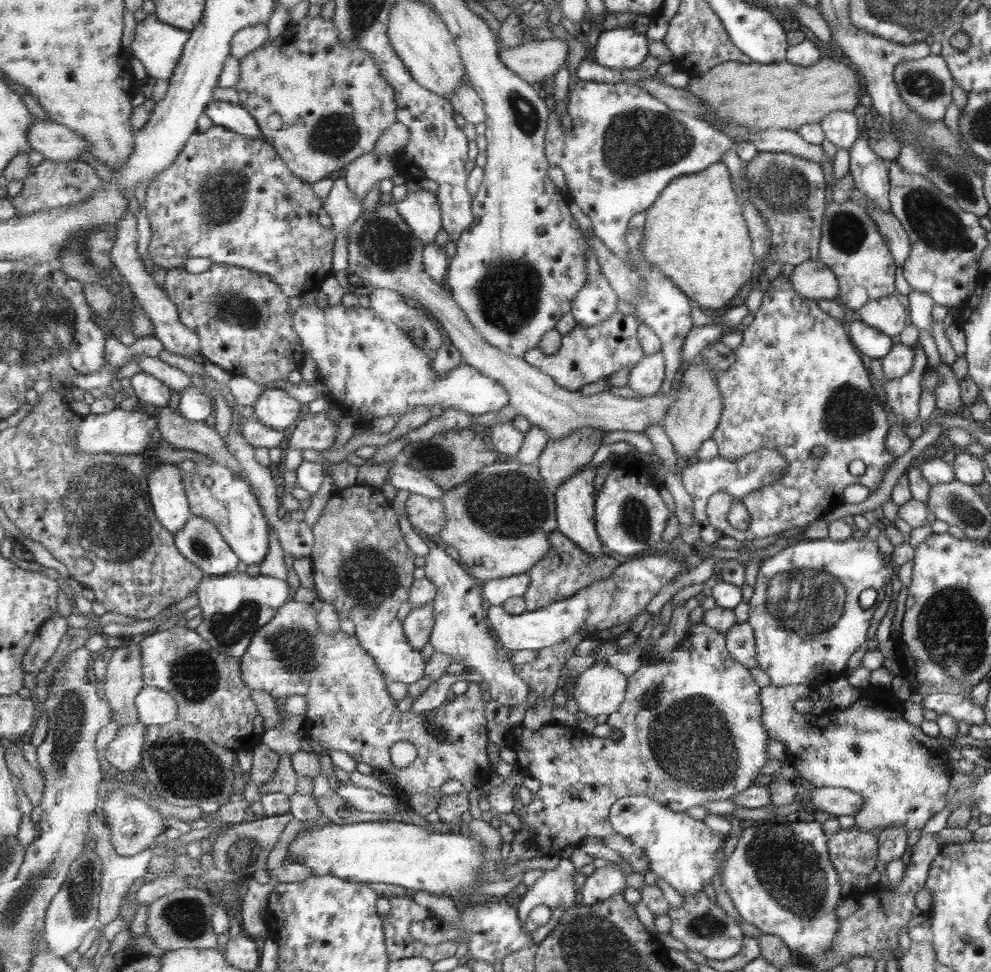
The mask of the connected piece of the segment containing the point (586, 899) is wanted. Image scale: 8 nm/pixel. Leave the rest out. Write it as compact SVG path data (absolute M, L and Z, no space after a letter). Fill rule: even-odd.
M609 864L596 869L584 882L583 903L595 904L623 893L627 888L627 874L618 865Z

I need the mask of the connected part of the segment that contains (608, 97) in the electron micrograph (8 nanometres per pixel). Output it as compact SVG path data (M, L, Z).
M578 80L572 88L568 108L568 114L571 114L573 120L572 129L565 133L559 119L551 112L546 135L549 164L563 170L571 200L589 216L594 234L631 266L634 264L632 250L628 245L628 231L633 217L647 211L673 179L704 171L737 144L705 120L669 109L643 89L629 82L606 84Z

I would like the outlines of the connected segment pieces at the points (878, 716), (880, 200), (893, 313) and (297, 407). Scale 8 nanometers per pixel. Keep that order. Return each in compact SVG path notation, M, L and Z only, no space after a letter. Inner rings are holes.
M805 684L774 687L761 686L760 721L764 731L771 740L783 745L789 761L797 769L799 776L815 786L815 788L845 788L863 799L859 810L854 814L854 825L863 832L871 832L873 828L887 828L901 825L907 832L922 830L925 823L946 806L945 793L949 786L951 768L947 764L946 750L937 742L936 737L929 738L921 730L913 728L903 720L901 703L897 700L877 700L877 698L893 698L889 691L879 687L868 686L861 689L861 695L844 710L834 714L811 715L794 711L794 703L808 698L811 688Z
M862 131L848 149L849 171L855 190L862 197L872 200L876 207L890 211L888 201L888 171L885 170L883 159L877 157L867 137Z
M893 295L883 296L877 300L865 303L853 316L863 324L876 328L887 336L895 336L905 326L905 308L893 298Z
M283 389L263 391L254 404L254 414L267 426L283 431L301 420L305 406L291 398Z

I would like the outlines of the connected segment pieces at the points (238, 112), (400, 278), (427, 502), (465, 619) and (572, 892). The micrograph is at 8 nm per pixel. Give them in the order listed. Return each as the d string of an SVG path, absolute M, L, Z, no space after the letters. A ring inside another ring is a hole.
M225 100L212 101L208 104L206 115L215 125L226 126L245 136L264 138L255 117L243 106L232 104L230 100L227 102Z
M397 204L379 205L373 210L364 210L361 216L348 228L349 271L353 280L371 284L375 289L387 287L404 297L410 297L416 305L428 312L439 324L449 342L463 354L465 364L481 370L493 380L500 382L510 394L510 406L518 414L526 417L530 424L542 428L550 440L561 440L571 436L576 430L592 426L607 433L615 431L642 432L647 425L663 420L667 407L674 401L676 389L665 396L655 393L648 397L629 398L617 396L612 391L594 395L583 395L581 391L570 391L529 364L522 356L503 352L489 344L478 328L469 322L461 305L446 285L437 284L426 272L424 265L424 245L412 234L412 228L401 216Z
M410 493L405 501L409 522L427 535L439 534L447 524L447 513L441 499Z
M430 545L430 553L424 566L426 578L435 583L437 596L434 603L435 626L430 644L436 653L445 653L453 659L453 663L471 667L478 679L488 684L486 692L489 699L496 700L505 706L515 706L527 700L530 686L518 675L511 662L501 662L497 656L497 642L491 638L488 615L483 608L484 594L479 582L461 564L453 560L445 550Z
M571 859L559 860L557 867L544 871L535 883L528 889L522 890L521 901L518 903L518 915L522 922L527 922L529 914L545 904L550 909L551 916L546 924L539 926L533 932L532 942L540 945L561 922L562 916L568 908L575 907L577 888L573 882L573 872L577 872Z

